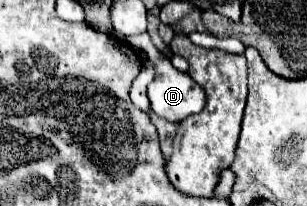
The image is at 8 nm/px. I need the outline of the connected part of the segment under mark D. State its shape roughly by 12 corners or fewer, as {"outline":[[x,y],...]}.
{"outline":[[148,32],[126,37],[154,63],[148,99],[158,117],[180,123],[202,111],[202,87],[162,57]]}

